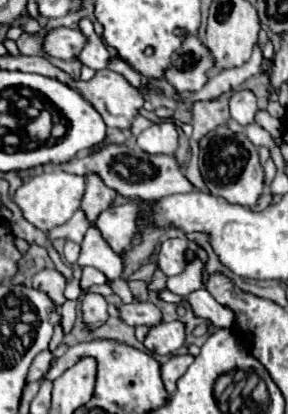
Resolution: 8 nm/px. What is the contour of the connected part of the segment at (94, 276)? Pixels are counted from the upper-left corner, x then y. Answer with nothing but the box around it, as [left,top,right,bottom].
[80,268,106,292]

